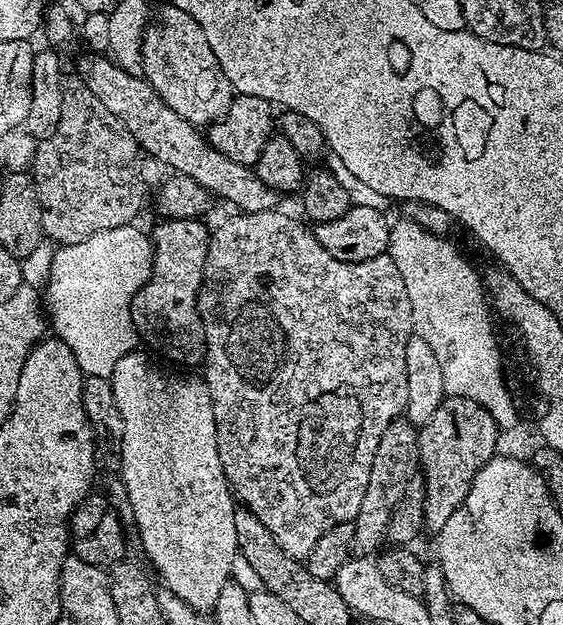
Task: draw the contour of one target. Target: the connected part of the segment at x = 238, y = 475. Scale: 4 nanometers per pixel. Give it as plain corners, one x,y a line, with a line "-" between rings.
282,211
236,212
234,213
236,215
222,221
217,227
214,226
211,231
208,255
205,258
204,274
201,280
201,289
198,292
198,309
200,310
201,320
204,322
206,350
202,363
202,370
204,370
202,379
208,386
210,397
214,403
216,442
218,443
220,462
226,475
226,481
230,483
235,497
245,507
249,508
252,514
256,514
256,518
260,518
260,522
264,522
264,526
268,526
268,530
276,538
278,545
289,556
305,558
312,550
312,546
316,546
316,538
320,538
320,534
324,534
329,528
337,524
354,521
360,507
360,502
363,501
364,490
367,489
368,476
371,473
372,458
373,454
376,453
376,446
379,445
380,438
383,437
384,430
388,429
389,424
398,417
401,417
406,411
406,403
408,402
408,370
404,366
404,350
408,346
410,337
414,335
414,323
412,322
412,302
408,302
408,289
404,287
404,278
400,278
400,270
396,270
396,262
392,262
392,258
388,254
377,256
376,258
368,258
364,262
356,262
355,264
340,262
335,256
328,254
328,250
324,250
324,246
320,246
320,242
314,236
313,231
301,219
299,219
300,221
293,220
288,213

